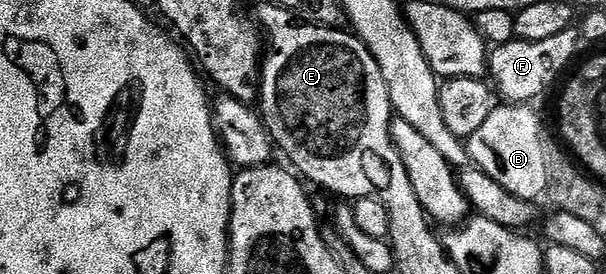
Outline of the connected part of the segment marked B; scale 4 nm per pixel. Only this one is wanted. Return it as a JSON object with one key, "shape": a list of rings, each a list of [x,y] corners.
{"shape":[[[528,104],[498,105],[486,124],[466,139],[466,152],[472,156],[471,161],[476,167],[482,172],[486,172],[486,176],[490,176],[498,184],[502,184],[502,188],[506,188],[506,192],[527,202],[539,203],[540,197],[547,190],[549,193],[550,187],[553,185],[552,162],[550,157],[548,158],[548,146],[544,143],[544,122],[532,109],[533,107]]]}

